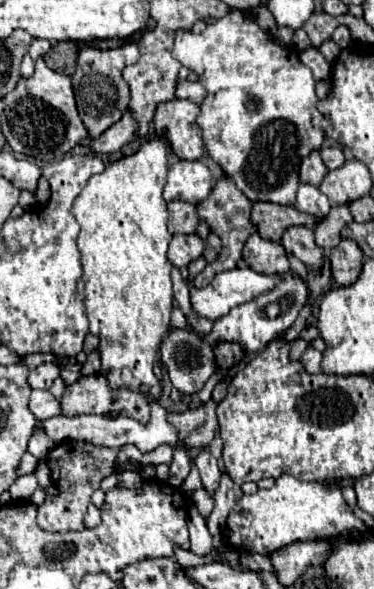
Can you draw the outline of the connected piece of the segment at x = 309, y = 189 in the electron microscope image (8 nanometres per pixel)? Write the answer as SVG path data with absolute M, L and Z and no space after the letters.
M300 184L298 198L296 198L296 204L294 206L298 210L308 212L308 214L314 214L314 216L326 216L330 212L328 198L314 184Z

